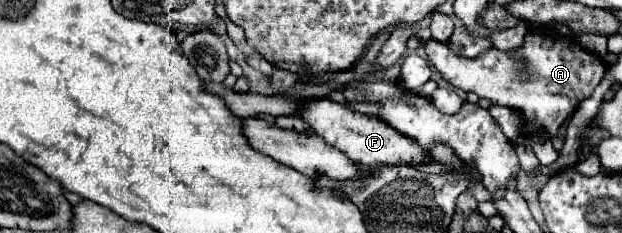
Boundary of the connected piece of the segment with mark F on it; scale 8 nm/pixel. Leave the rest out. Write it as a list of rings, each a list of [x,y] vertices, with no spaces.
[[[310,100],[302,112],[302,118],[312,126],[314,132],[318,132],[328,144],[342,148],[342,152],[346,156],[350,156],[350,160],[364,164],[364,166],[398,166],[398,164],[430,164],[432,158],[430,154],[422,152],[422,146],[416,140],[410,140],[408,136],[402,136],[398,130],[390,128],[390,124],[386,124],[380,118],[374,116],[366,116],[360,112],[354,112],[348,106],[336,104],[332,100]]]

